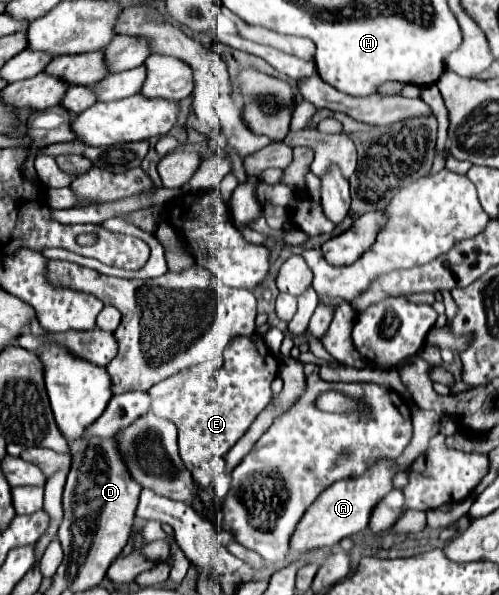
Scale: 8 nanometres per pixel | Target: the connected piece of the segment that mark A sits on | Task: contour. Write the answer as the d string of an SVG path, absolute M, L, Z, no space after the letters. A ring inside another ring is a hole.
M381 461L373 465L363 477L339 481L325 489L297 523L297 529L289 539L289 549L293 553L303 553L317 547L335 547L343 537L351 537L367 529L373 507L377 505L377 501L381 501L381 497L385 497L393 489L391 479L395 473L391 471L391 465L393 461Z

